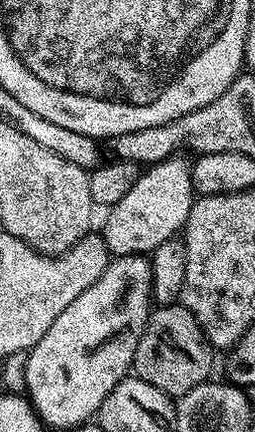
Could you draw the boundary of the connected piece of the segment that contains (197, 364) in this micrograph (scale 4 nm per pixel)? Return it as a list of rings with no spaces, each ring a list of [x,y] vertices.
[[[181,304],[158,306],[146,321],[144,332],[136,344],[132,370],[137,377],[152,384],[153,388],[177,400],[211,377],[213,353],[215,351],[207,342],[205,332],[188,307]]]

